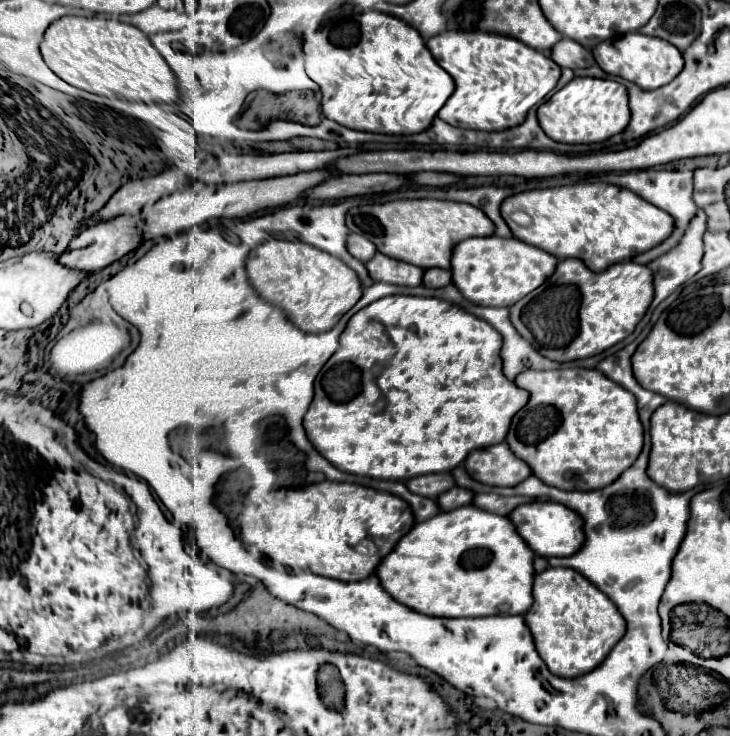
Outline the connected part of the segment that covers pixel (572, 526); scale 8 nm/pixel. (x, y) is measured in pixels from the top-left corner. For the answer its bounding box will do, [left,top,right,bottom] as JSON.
[510,501,584,557]

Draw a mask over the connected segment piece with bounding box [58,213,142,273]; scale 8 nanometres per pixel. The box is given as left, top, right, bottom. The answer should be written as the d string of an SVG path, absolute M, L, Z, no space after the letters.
M122 215L118 219L106 221L106 223L98 223L96 227L88 227L82 233L78 233L70 245L66 247L66 251L58 257L58 263L62 263L64 267L70 269L78 269L78 271L86 271L86 273L96 273L104 267L108 267L110 263L118 261L120 257L128 255L130 251L134 251L140 241L142 241L142 229L138 225L140 221L136 219L136 215Z

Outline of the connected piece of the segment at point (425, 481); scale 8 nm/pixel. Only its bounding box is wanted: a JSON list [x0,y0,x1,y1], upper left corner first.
[406,473,454,499]

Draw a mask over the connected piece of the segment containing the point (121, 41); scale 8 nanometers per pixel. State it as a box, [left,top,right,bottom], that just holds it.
[40,17,180,103]

